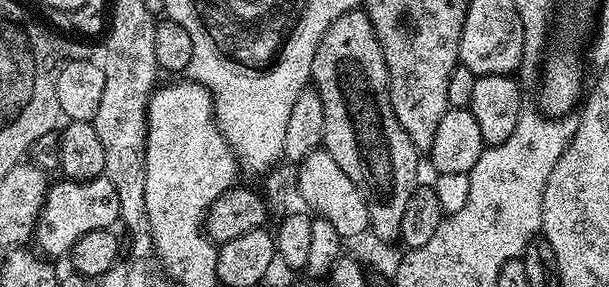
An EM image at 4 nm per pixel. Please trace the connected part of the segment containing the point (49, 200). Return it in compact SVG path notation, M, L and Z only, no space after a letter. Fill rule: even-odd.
M95 176L92 180L70 180L60 178L53 183L44 196L44 205L36 218L34 244L45 257L67 257L72 251L74 242L82 238L82 234L90 234L90 230L111 229L120 219L118 210L118 193L108 181L108 177Z

